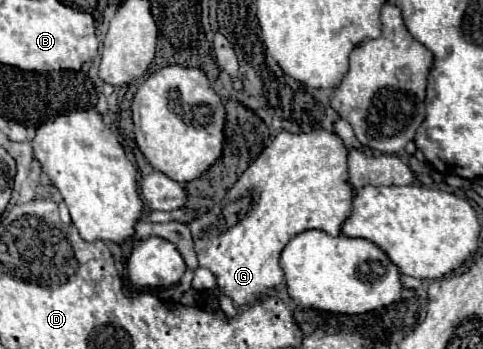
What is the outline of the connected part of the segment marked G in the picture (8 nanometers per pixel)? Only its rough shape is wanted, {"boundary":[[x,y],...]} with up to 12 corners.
{"boundary":[[281,132],[189,224],[217,298],[283,282],[305,230],[339,236],[347,148]]}

